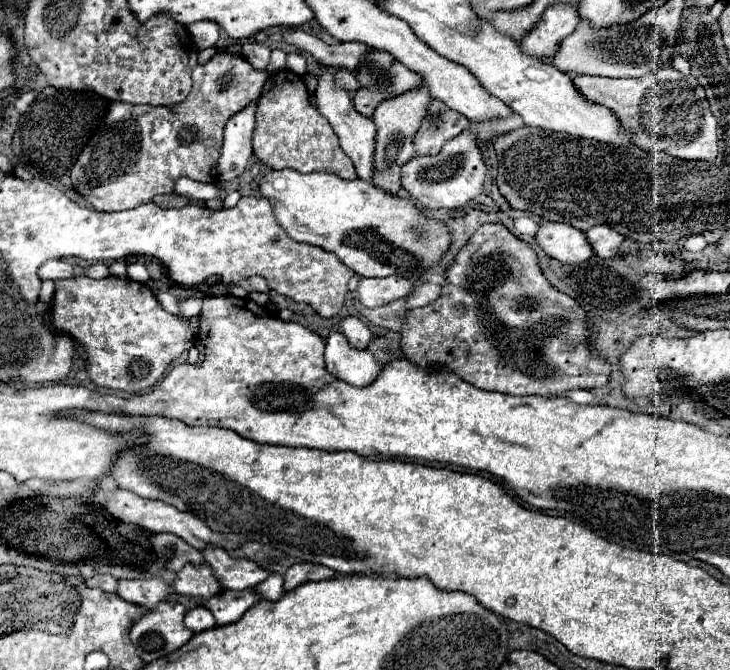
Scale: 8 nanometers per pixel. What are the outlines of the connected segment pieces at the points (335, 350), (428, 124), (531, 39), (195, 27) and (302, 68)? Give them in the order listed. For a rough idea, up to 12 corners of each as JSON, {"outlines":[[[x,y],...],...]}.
{"outlines":[[[340,332],[328,334],[330,374],[356,388],[382,370],[368,350],[352,348]],[[440,100],[414,136],[416,156],[438,154],[470,120]],[[574,6],[546,8],[520,44],[538,60],[552,58],[578,26]],[[212,20],[190,24],[194,44],[200,50],[218,42],[218,24]],[[288,54],[286,68],[304,76],[308,72],[302,54]]]}

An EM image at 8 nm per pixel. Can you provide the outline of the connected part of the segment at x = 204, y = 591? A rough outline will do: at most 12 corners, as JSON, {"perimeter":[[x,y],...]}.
{"perimeter":[[186,564],[172,584],[198,602],[222,592],[208,564]]}

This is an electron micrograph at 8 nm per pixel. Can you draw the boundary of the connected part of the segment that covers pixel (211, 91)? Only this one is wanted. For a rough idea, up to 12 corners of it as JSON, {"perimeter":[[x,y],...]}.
{"perimeter":[[218,52],[178,106],[112,102],[72,168],[100,212],[216,182],[266,70]]}

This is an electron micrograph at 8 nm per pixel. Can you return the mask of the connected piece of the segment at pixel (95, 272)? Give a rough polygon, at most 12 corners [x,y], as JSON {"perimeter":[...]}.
{"perimeter":[[104,262],[92,264],[84,270],[88,278],[106,278],[108,266]]}

